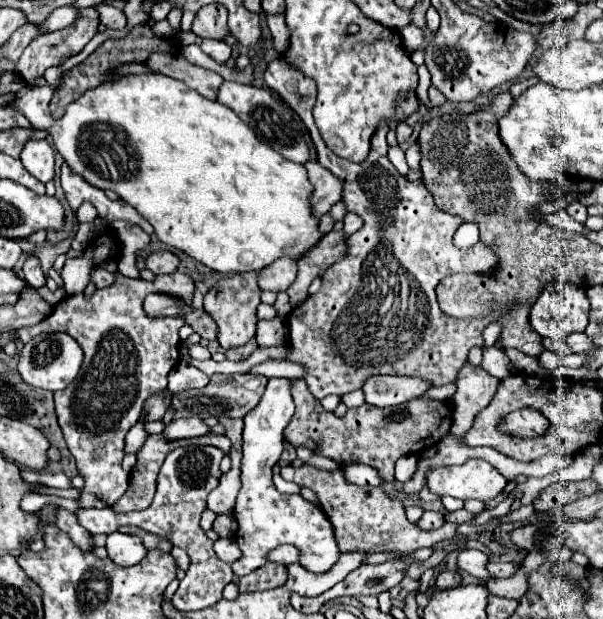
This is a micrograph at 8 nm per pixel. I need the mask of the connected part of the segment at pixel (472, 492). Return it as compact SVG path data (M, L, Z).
M468 459L462 465L432 467L426 473L426 485L432 493L458 499L490 501L502 493L508 481L484 459Z

